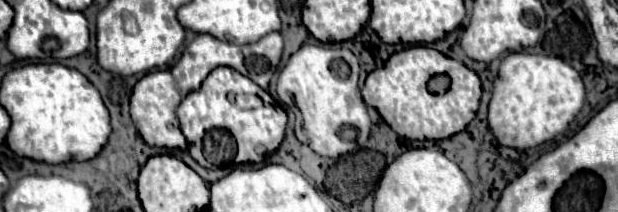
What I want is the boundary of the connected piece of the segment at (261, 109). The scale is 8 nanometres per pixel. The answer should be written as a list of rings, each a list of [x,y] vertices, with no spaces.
[[[231,67],[213,69],[203,81],[201,89],[189,93],[181,101],[181,105],[177,107],[177,117],[181,123],[181,131],[187,139],[189,154],[206,168],[209,167],[209,163],[203,155],[203,145],[201,145],[205,131],[223,127],[235,137],[237,141],[236,165],[261,164],[281,145],[285,127],[287,127],[285,109],[265,89],[261,89],[249,77],[241,75],[239,71]]]

